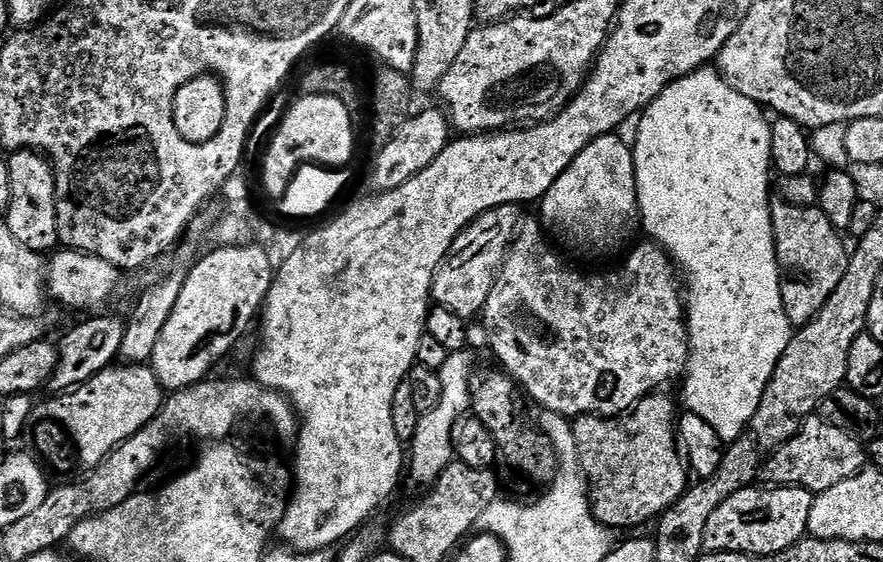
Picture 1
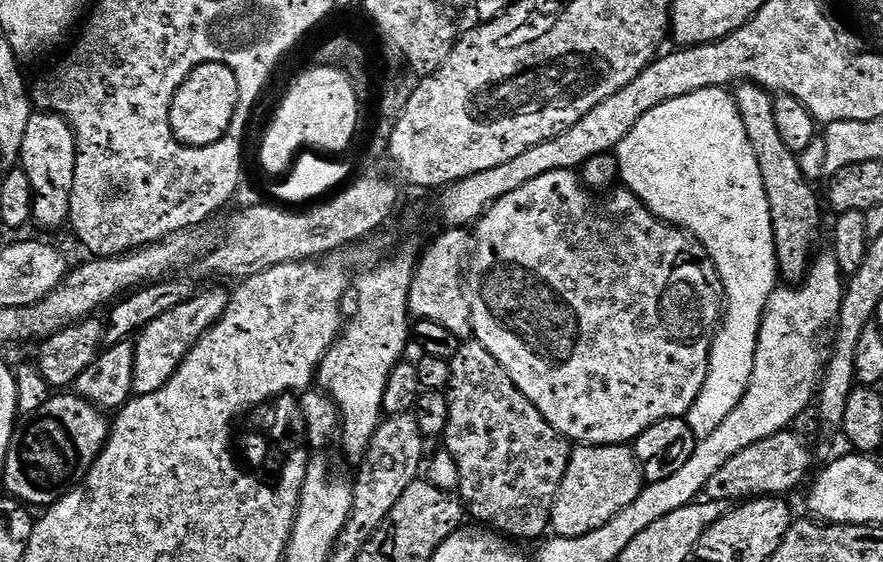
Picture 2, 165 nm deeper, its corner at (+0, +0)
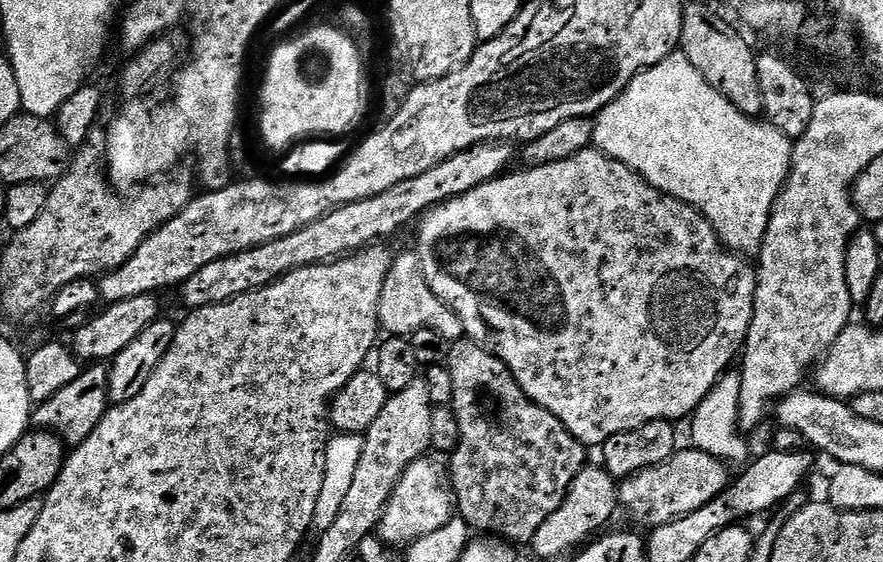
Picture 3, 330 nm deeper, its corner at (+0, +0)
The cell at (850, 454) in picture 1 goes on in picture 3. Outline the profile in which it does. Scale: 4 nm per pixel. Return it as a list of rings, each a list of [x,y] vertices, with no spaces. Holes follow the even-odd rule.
[[[679,449],[664,463],[648,467],[619,483],[619,505],[647,528],[655,528],[694,513],[728,489],[730,468],[725,461],[702,450],[687,449]]]

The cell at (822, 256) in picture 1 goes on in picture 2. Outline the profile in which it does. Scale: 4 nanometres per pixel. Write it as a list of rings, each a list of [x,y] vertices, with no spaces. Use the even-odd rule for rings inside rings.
[[[740,82],[735,85],[734,88],[734,99],[736,101],[736,109],[738,114],[742,118],[742,126],[746,126],[746,135],[750,140],[750,146],[754,150],[754,158],[758,158],[758,174],[762,174],[762,186],[766,190],[766,202],[770,202],[770,218],[772,219],[772,229],[774,230],[774,246],[776,247],[776,266],[781,277],[784,276],[785,281],[788,282],[799,282],[808,275],[809,267],[814,259],[814,253],[817,251],[816,239],[820,236],[820,204],[822,208],[822,200],[816,197],[816,192],[811,183],[805,179],[803,166],[801,164],[801,157],[789,150],[786,145],[782,142],[782,137],[778,134],[778,129],[776,125],[776,120],[774,119],[774,96],[773,93],[766,91],[762,86],[757,84],[749,84],[747,82]]]

